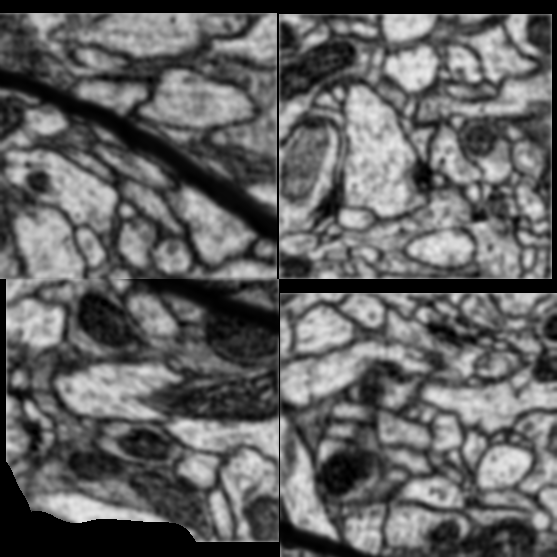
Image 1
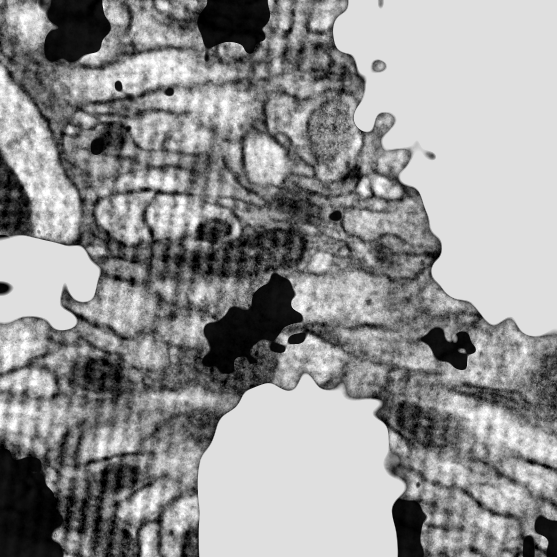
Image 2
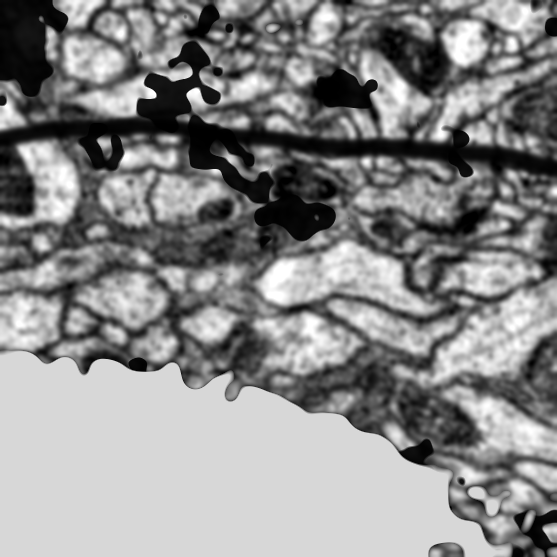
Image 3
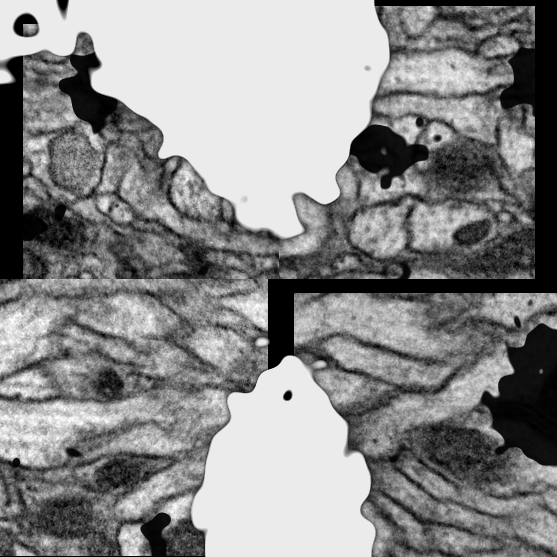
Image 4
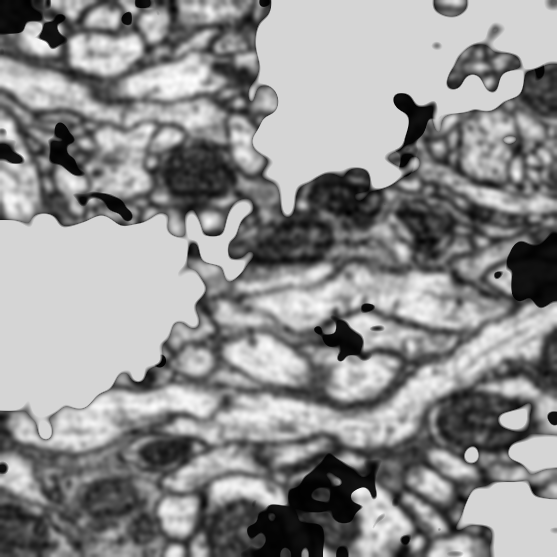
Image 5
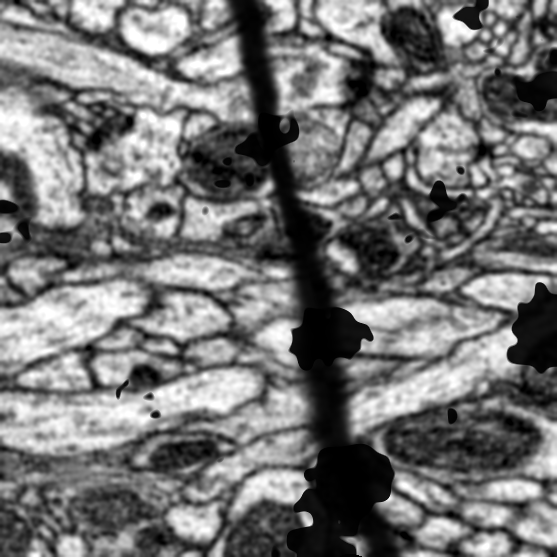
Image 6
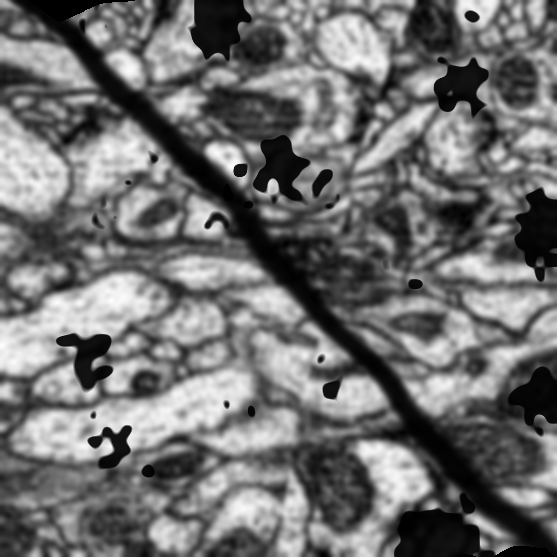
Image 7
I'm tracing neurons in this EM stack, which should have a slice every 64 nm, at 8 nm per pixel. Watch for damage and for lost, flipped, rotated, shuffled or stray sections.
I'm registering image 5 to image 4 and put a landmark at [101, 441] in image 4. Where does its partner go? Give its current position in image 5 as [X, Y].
[135, 426]

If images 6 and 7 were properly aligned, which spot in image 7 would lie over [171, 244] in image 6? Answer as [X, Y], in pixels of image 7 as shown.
[167, 244]

